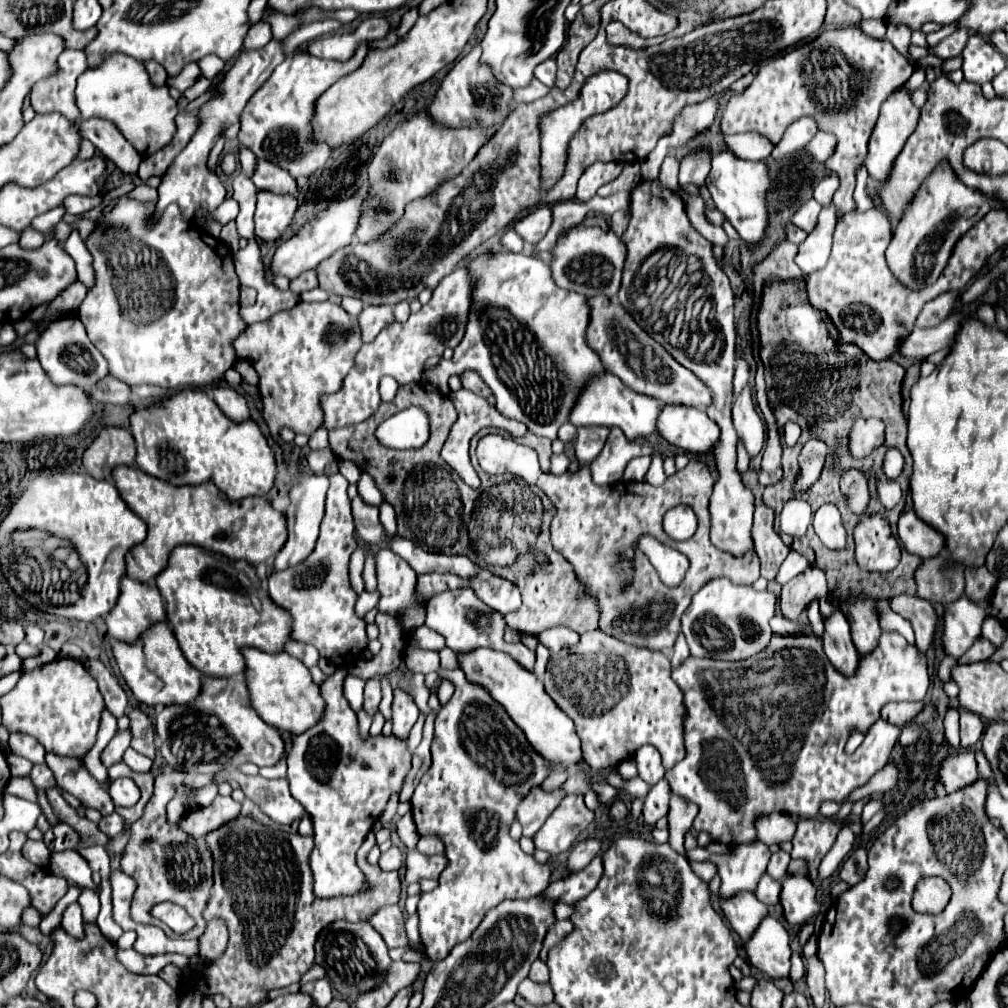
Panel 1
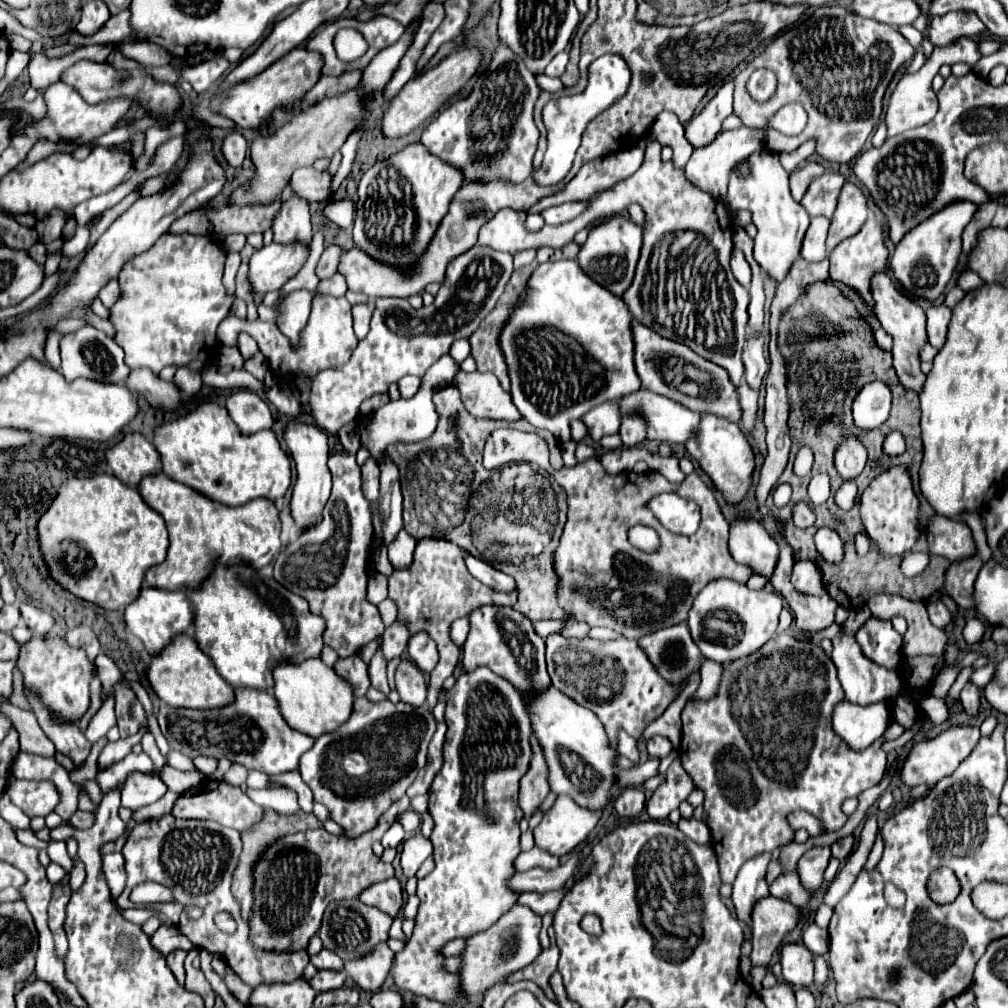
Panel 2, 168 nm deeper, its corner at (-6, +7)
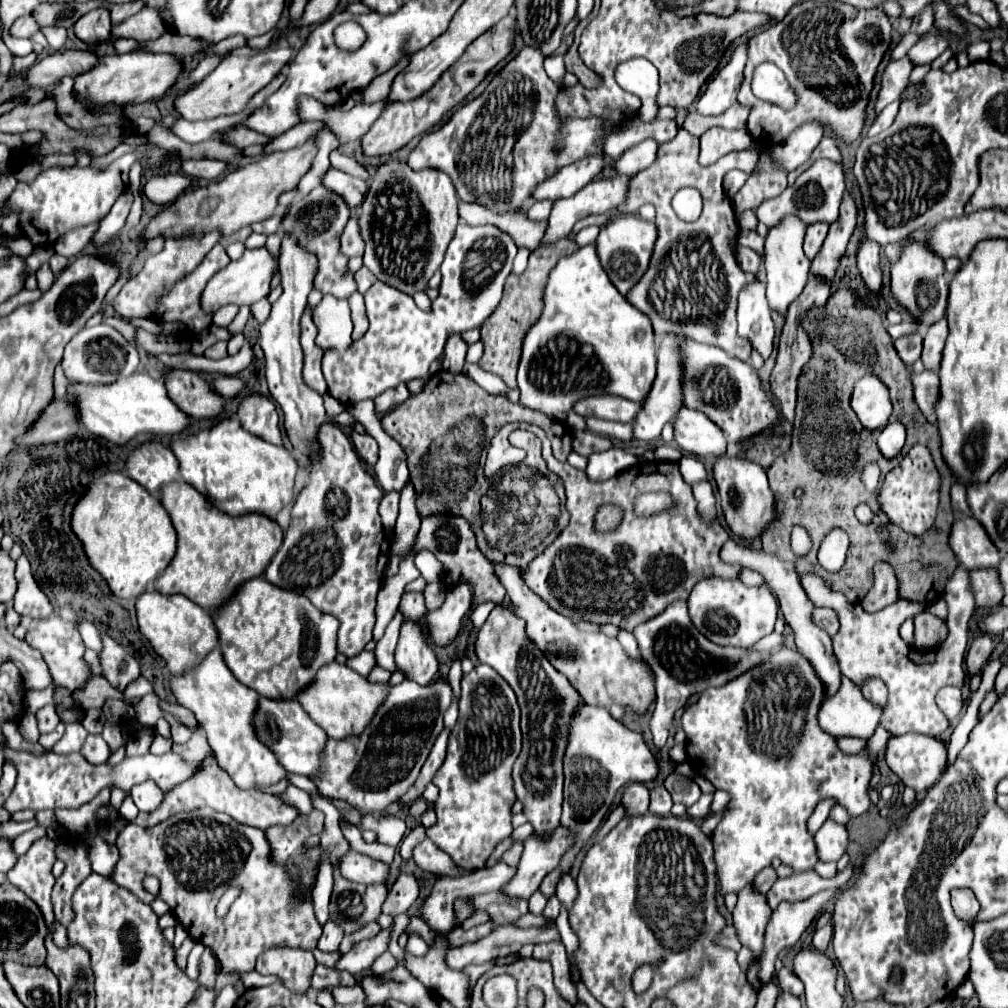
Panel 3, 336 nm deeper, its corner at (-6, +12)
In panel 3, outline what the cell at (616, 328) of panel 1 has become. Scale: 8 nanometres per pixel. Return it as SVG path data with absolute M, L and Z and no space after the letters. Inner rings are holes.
M686 340L684 346L684 404L704 412L726 434L730 444L746 442L778 424L778 406L766 396L762 380L750 362L732 358L718 346Z

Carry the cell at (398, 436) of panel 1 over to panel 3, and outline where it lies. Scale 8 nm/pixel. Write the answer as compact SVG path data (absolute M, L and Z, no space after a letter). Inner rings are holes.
M596 244L562 258L550 272L540 320L524 338L518 368L520 404L566 422L572 402L592 394L616 394L644 402L656 378L652 322L634 308L600 266Z

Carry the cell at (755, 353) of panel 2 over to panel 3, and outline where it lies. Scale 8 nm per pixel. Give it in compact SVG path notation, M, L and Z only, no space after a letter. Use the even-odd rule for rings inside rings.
M746 274L746 286L738 296L738 334L748 336L752 346L768 358L774 342L774 322L764 294L766 280L758 274Z

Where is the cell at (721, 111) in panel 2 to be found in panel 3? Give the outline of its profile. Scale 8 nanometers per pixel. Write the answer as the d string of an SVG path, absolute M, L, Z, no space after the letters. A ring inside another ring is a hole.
M748 42L736 46L730 62L718 70L718 74L708 82L706 92L700 96L696 110L704 116L718 116L736 102L738 88L742 84L742 70L748 58Z

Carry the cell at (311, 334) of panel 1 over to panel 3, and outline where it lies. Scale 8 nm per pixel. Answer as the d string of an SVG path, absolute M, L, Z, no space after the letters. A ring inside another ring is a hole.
M330 294L324 296L322 302L312 310L312 320L318 328L316 344L322 350L350 346L352 320L350 320L350 308L346 300L332 298Z

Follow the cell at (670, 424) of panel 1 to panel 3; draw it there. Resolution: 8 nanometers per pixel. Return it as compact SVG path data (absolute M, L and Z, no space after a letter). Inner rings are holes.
M718 458L714 464L714 478L720 492L720 504L732 534L744 540L756 540L764 530L778 518L774 492L768 486L768 476L760 464L754 464L744 458Z

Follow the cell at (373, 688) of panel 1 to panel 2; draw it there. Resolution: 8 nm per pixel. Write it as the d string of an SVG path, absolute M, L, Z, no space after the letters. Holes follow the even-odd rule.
M394 621L386 631L384 631L384 643L382 643L382 653L386 661L392 661L394 657L400 657L406 649L408 643L408 631L404 631L404 627Z

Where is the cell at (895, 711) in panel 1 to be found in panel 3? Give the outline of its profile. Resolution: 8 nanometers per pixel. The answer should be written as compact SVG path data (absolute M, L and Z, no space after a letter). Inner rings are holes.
M944 688L940 690L940 694L936 696L936 702L940 708L944 708L946 716L950 722L956 722L962 708L964 708L964 700L962 700L962 692L958 688Z

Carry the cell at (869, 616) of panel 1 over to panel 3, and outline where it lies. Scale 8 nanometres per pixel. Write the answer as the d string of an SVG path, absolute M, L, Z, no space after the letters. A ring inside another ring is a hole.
M958 564L941 595L948 609L945 620L948 636L941 646L932 650L930 658L924 658L922 652L916 652L912 646L904 644L898 636L898 628L904 622L904 618L912 618L923 611L922 603L896 600L884 610L868 614L860 604L848 604L842 592L828 590L818 578L804 576L802 586L808 598L812 598L816 606L834 608L840 616L840 632L836 634L836 638L832 638L832 642L842 674L850 678L856 686L862 686L864 680L868 678L880 678L888 686L890 696L888 696L888 706L882 712L880 726L884 726L892 736L908 732L940 736L950 726L950 722L934 700L936 692L944 686L962 688L968 680L968 670L964 668L964 654L968 648L968 622L976 610L968 570Z

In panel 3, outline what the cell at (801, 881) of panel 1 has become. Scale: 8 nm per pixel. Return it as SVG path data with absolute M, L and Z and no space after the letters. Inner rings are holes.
M828 818L822 828L814 834L816 838L816 846L818 846L818 856L822 862L834 860L834 858L842 858L842 854L848 848L848 830L844 824L834 822L832 818Z

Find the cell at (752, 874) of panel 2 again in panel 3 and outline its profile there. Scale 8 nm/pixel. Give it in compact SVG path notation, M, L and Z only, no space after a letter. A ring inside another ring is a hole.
M746 886L738 894L738 904L732 912L734 928L738 934L738 940L742 946L752 950L752 964L746 972L748 982L758 992L760 990L760 978L758 978L758 960L764 954L764 932L770 920L770 906L766 902L766 896L756 892L752 886Z

